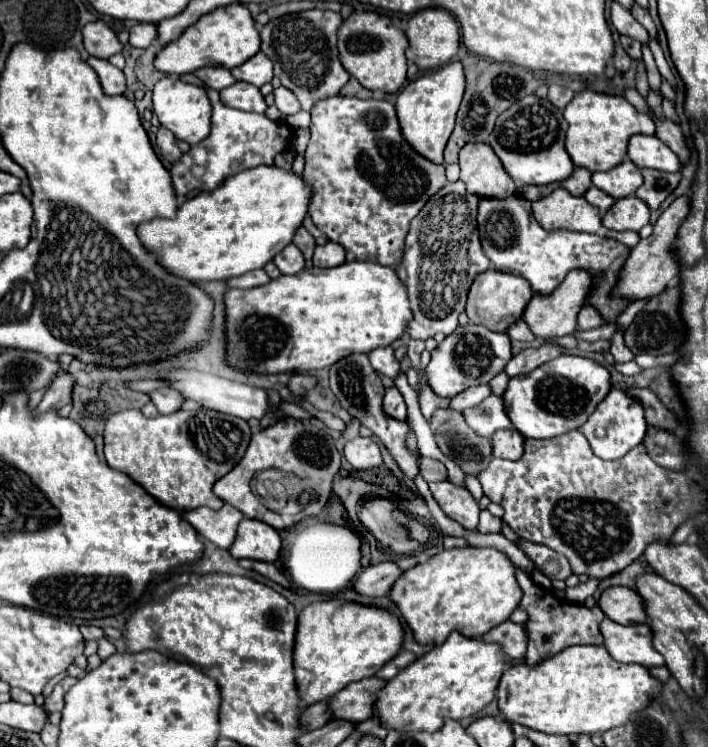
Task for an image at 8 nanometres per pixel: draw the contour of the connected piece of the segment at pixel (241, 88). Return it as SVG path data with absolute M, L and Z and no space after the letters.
M238 81L232 87L226 87L224 91L220 91L220 99L224 105L228 107L236 107L242 111L254 111L254 113L264 113L266 103L264 97L260 95L258 87Z

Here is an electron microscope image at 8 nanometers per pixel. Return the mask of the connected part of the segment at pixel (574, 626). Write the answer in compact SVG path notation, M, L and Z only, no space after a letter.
M516 567L516 579L524 591L518 607L528 613L528 621L524 623L524 629L528 631L528 651L524 655L524 661L528 665L536 665L544 657L554 655L570 645L602 645L598 623L604 619L604 613L600 607L588 609L584 605L572 605L566 599L556 597L552 591L544 593L544 587L538 587L522 567Z

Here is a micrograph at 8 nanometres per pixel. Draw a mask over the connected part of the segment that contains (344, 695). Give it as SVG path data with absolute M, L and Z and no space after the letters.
M368 677L356 683L350 683L340 693L328 699L328 709L332 719L344 719L350 723L360 723L372 717L372 707L376 693L384 687L384 681L378 677Z

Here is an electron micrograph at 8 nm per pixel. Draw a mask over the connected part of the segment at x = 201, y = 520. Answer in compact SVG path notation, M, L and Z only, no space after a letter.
M224 505L222 509L214 511L208 507L200 507L200 509L192 509L182 513L182 517L208 541L212 541L216 547L228 549L236 537L236 527L238 523L244 519L244 515L232 507L232 505Z

